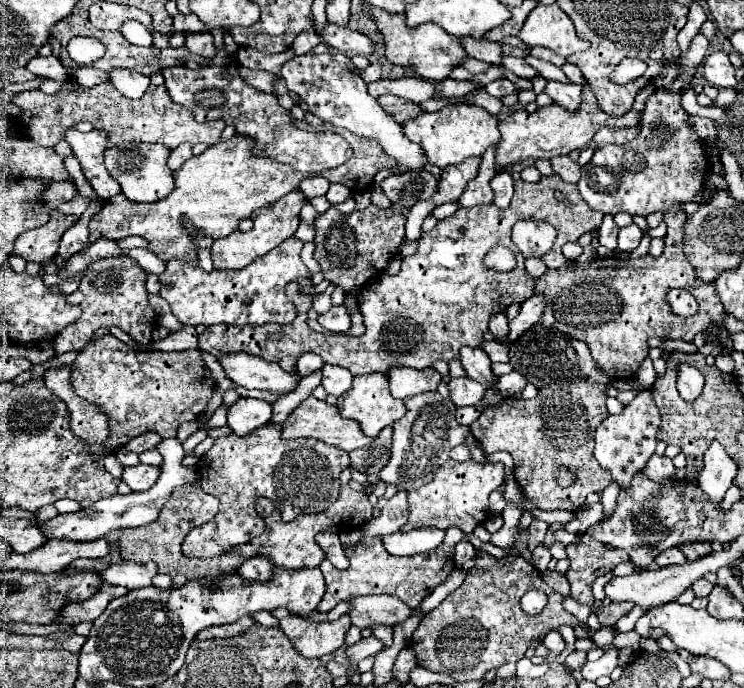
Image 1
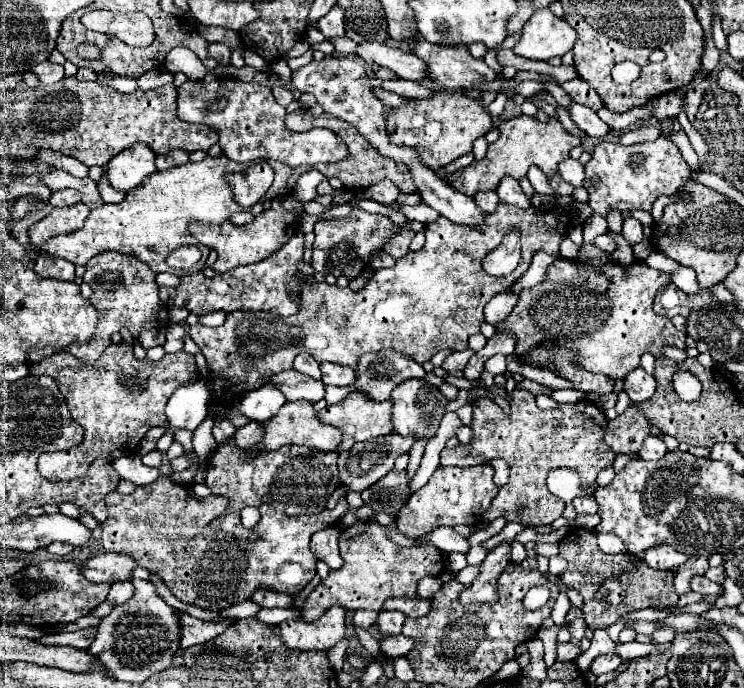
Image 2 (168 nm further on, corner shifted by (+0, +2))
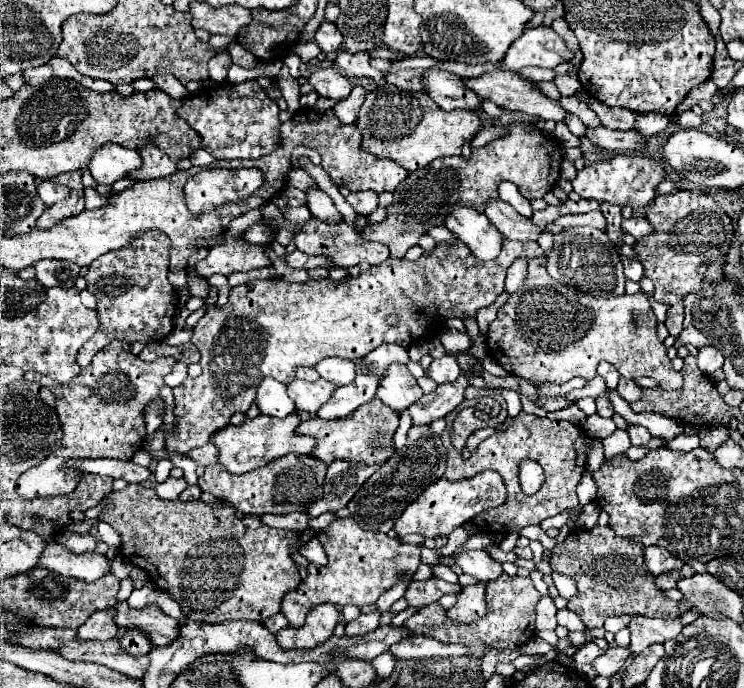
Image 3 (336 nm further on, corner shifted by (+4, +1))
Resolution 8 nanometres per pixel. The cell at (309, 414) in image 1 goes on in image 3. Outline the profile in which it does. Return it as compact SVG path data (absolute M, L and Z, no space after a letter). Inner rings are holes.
M292 412L292 416L286 418L272 418L272 416L256 416L252 420L244 420L240 426L226 426L212 434L212 442L220 450L220 464L230 472L230 474L244 474L254 468L260 468L268 464L274 458L286 456L288 452L298 452L298 454L310 454L314 450L314 440L312 436L298 436L296 428L300 424L298 412Z

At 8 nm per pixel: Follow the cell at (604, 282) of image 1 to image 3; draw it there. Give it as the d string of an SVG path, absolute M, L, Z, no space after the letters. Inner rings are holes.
M546 256L532 258L528 264L528 276L522 292L512 294L508 302L498 308L498 316L490 324L486 338L490 356L498 360L508 374L538 382L564 384L574 376L584 376L588 380L594 378L598 362L606 360L614 364L624 378L636 380L642 376L652 376L664 390L682 388L682 374L672 368L670 358L666 356L666 346L656 334L658 322L652 306L648 304L650 296L646 292L640 290L624 296L586 296L584 292L578 292L578 288L566 288L566 284L558 284L558 280L550 278L546 272Z

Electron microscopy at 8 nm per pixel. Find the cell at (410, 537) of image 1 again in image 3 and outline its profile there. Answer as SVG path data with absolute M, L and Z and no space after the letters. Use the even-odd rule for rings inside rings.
M466 550L452 556L454 564L460 566L466 574L478 578L478 580L494 580L502 574L502 564L498 564L494 558L490 558L484 550Z

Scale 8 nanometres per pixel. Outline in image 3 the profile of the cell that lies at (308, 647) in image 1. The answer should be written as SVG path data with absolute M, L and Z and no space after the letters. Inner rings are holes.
M320 604L314 610L310 610L304 626L282 628L282 632L276 634L276 640L284 650L294 650L294 648L312 650L312 648L324 644L332 636L338 620L340 620L338 606Z

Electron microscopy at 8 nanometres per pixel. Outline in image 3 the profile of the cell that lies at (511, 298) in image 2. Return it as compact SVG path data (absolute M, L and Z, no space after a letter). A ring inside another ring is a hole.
M516 260L506 274L506 286L504 292L506 294L514 294L518 290L522 290L522 282L526 280L526 272L528 272L528 260Z

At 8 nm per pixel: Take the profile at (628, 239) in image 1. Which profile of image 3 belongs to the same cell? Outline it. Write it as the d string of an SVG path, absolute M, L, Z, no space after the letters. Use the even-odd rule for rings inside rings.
M632 216L628 220L622 220L622 228L628 234L632 234L636 240L642 240L644 236L648 236L652 232L652 226L644 216Z

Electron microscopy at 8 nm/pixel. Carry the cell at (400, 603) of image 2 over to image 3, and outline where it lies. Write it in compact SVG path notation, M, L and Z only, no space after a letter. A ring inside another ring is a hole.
M430 578L430 580L424 580L424 582L410 582L404 598L406 598L408 606L422 608L426 604L438 602L440 596L444 596L448 592L458 592L458 590L462 590L462 588L458 588L458 584L448 584L444 580Z

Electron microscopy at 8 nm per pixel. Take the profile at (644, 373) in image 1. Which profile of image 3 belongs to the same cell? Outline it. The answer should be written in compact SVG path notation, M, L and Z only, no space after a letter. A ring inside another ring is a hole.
M620 378L618 386L616 386L616 392L626 400L626 402L636 402L642 398L642 386L634 380L626 380L626 378Z

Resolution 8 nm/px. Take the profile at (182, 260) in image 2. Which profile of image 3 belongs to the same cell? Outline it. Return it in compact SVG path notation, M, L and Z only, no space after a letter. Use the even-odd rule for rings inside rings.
M157 229L148 230L136 239L145 240L134 240L134 244L116 252L108 252L88 266L88 274L84 276L88 284L86 290L96 296L100 326L90 342L86 342L78 352L78 364L82 368L88 368L94 354L108 346L114 338L126 340L130 344L138 340L164 340L174 328L178 294L166 278L170 266L170 240Z

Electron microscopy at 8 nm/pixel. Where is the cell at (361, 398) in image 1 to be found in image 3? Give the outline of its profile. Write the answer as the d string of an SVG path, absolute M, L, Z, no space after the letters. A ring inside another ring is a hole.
M372 398L370 402L366 402L346 418L322 420L314 416L298 426L298 434L308 434L318 440L318 446L314 448L312 454L326 464L330 464L336 458L356 460L364 464L384 464L394 454L392 434L396 428L398 428L398 416L378 398Z

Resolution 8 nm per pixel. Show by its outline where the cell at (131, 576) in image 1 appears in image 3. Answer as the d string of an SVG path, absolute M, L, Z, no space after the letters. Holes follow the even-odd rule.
M52 540L46 544L38 560L38 566L86 582L96 582L98 578L106 576L106 572L110 572L110 560L104 554L96 552L72 554L66 548L54 544Z

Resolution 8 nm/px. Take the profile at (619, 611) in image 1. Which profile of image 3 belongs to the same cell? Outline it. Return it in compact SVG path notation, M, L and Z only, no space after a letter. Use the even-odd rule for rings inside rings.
M596 526L592 530L572 530L568 538L554 546L550 566L554 572L570 576L576 584L592 584L568 600L568 608L576 612L586 628L600 628L612 614L640 614L650 618L678 618L678 602L668 600L656 586L656 576L648 572L642 548L626 538L610 532L610 526Z

